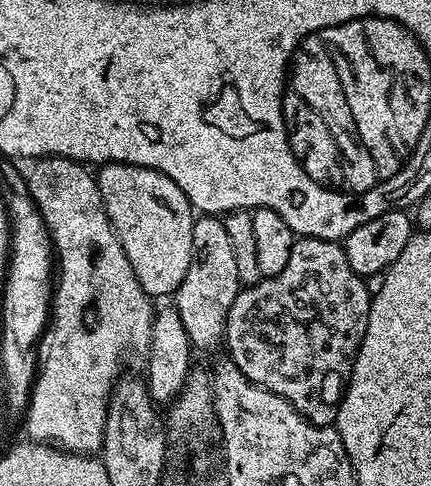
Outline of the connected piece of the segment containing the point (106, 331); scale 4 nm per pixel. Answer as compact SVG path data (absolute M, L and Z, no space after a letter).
M37 158L30 166L25 190L31 195L45 220L47 231L51 233L53 250L57 255L57 281L53 286L49 325L37 347L35 386L25 413L26 437L73 454L94 455L103 445L107 401L121 377L119 369L123 366L123 357L127 350L131 354L138 350L143 352L150 344L153 299L141 288L133 272L133 264L129 264L129 256L125 256L125 248L121 248L121 240L117 240L111 228L96 175L92 171L90 174L84 163L75 162L72 158Z

